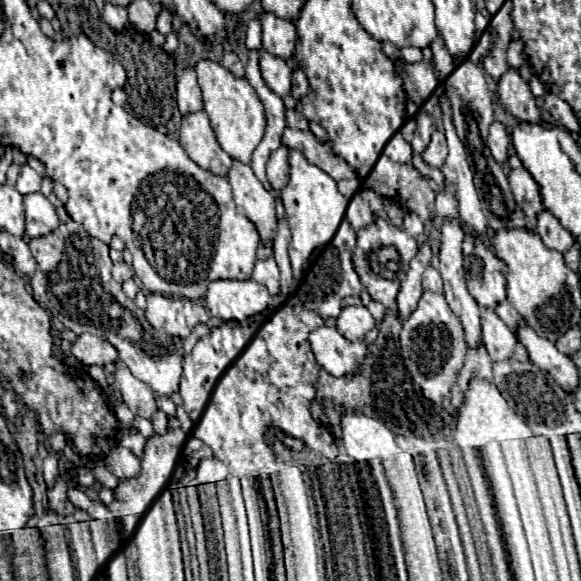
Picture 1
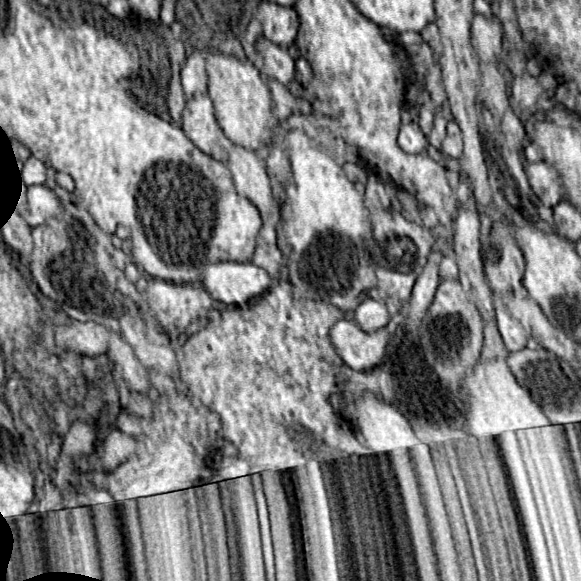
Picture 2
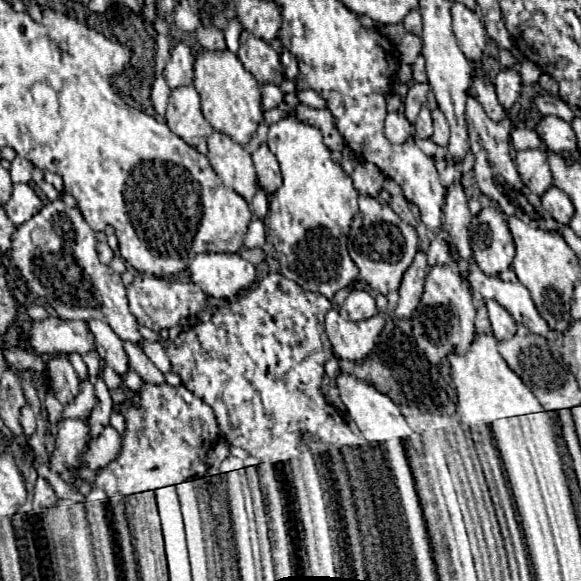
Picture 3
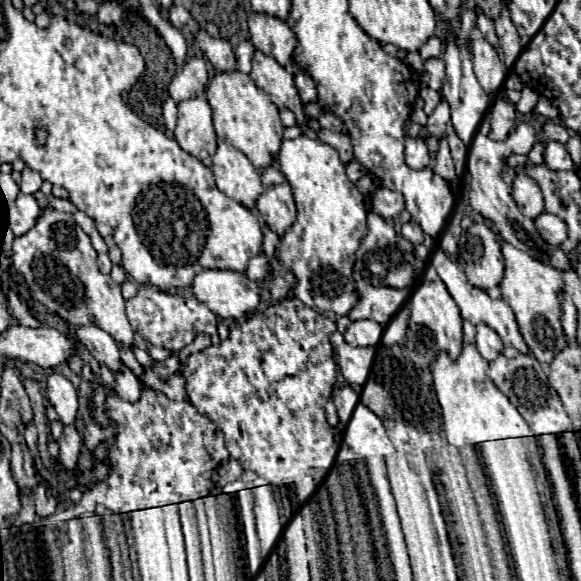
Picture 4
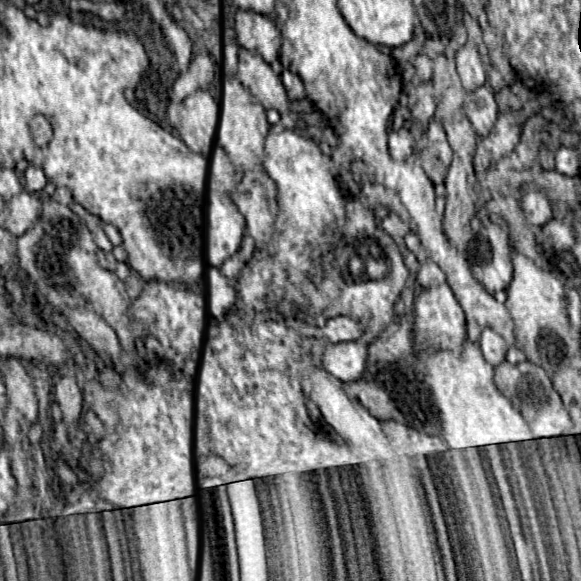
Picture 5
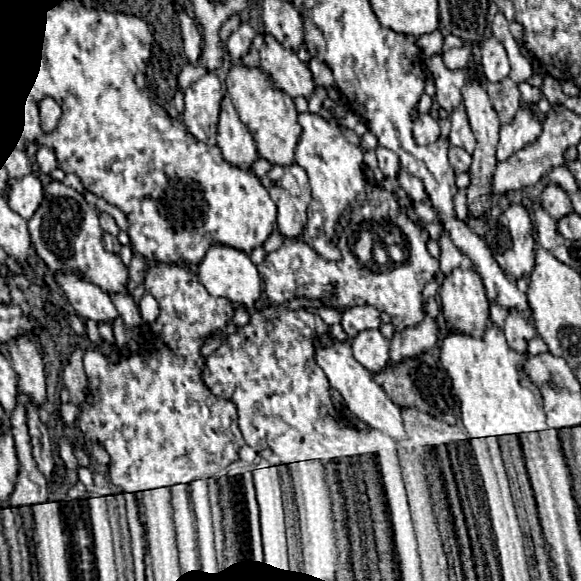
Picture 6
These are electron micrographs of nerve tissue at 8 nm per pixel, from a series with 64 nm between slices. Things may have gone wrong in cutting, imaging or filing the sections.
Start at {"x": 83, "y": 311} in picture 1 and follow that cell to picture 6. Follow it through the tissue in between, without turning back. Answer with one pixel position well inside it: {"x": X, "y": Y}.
{"x": 66, "y": 231}

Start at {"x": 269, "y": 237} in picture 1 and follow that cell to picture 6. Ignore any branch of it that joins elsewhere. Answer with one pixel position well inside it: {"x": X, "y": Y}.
{"x": 237, "y": 142}

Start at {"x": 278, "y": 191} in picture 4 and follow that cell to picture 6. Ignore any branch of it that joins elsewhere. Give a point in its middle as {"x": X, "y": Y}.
{"x": 292, "y": 210}

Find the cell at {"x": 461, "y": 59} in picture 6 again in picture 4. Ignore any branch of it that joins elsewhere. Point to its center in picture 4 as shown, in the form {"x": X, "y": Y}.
{"x": 434, "y": 72}

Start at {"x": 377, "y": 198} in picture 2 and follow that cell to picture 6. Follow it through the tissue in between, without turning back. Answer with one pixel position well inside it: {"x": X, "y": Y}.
{"x": 414, "y": 189}

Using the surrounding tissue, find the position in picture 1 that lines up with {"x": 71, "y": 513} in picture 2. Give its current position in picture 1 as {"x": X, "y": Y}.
{"x": 69, "y": 528}

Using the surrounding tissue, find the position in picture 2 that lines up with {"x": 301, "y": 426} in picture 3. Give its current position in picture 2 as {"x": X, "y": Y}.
{"x": 308, "y": 434}

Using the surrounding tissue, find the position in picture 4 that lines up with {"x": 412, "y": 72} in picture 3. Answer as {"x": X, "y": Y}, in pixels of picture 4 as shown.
{"x": 430, "y": 100}

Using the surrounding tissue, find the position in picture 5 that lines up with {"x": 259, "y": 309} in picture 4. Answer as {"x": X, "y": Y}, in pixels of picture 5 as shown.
{"x": 237, "y": 305}

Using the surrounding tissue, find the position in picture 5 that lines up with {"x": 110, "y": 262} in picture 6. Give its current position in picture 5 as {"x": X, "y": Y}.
{"x": 103, "y": 277}

